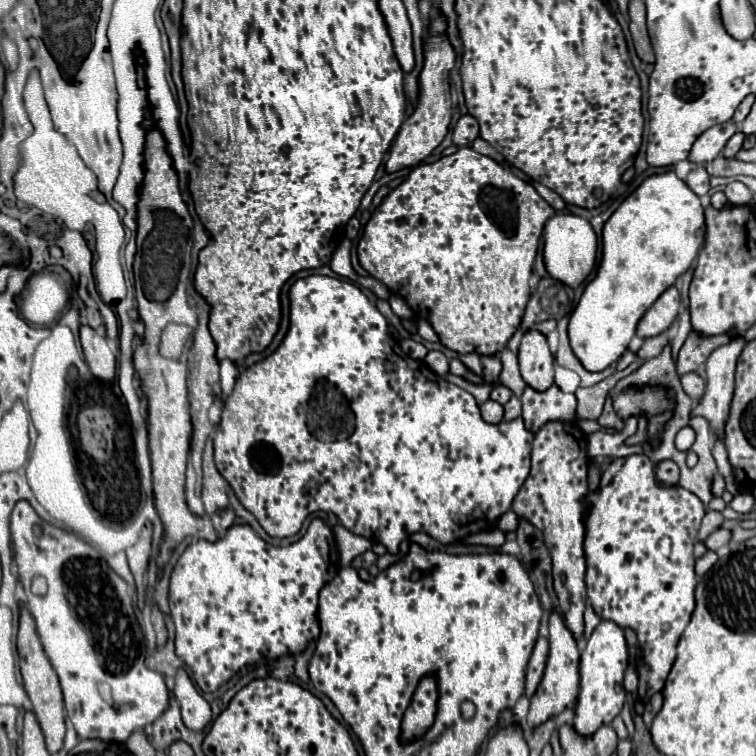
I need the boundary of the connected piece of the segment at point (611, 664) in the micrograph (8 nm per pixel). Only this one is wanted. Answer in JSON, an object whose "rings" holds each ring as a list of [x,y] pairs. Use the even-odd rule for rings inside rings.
{"rings":[[[602,620],[592,632],[586,650],[582,652],[580,658],[580,694],[574,716],[574,728],[580,734],[592,734],[602,724],[610,724],[620,714],[626,698],[626,690],[622,686],[626,664],[628,664],[628,648],[622,628],[616,626],[614,622]]]}

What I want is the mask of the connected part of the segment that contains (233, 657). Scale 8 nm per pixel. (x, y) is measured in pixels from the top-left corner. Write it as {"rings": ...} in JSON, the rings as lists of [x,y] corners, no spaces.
{"rings":[[[320,518],[312,520],[312,524],[308,526],[306,534],[290,544],[290,546],[272,546],[272,544],[266,544],[266,540],[262,540],[250,524],[234,524],[226,530],[226,534],[222,538],[218,538],[216,542],[206,542],[206,540],[196,540],[192,542],[184,552],[182,556],[178,558],[174,570],[172,570],[172,576],[170,576],[169,584],[169,606],[170,616],[175,626],[176,636],[176,654],[178,658],[192,670],[192,676],[196,680],[196,684],[200,686],[202,692],[214,692],[218,686],[222,686],[224,682],[228,682],[242,666],[258,665],[260,662],[268,662],[277,660],[280,656],[296,656],[300,652],[306,650],[306,646],[316,640],[320,636],[320,626],[318,626],[318,620],[316,620],[316,610],[318,610],[318,592],[324,584],[328,584],[338,572],[338,548],[336,548],[336,538],[334,538],[334,532],[332,528],[322,522]]]}

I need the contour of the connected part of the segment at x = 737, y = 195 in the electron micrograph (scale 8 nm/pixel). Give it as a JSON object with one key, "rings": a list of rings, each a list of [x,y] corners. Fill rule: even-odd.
{"rings":[[[730,182],[730,184],[726,184],[724,194],[726,194],[728,202],[730,204],[736,204],[736,206],[742,206],[742,204],[752,202],[752,192],[742,182]]]}

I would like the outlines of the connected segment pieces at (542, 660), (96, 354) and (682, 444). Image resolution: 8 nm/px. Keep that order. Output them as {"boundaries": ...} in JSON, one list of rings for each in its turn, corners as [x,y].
{"boundaries":[[[[538,638],[536,646],[534,646],[534,652],[530,656],[530,662],[528,662],[528,670],[526,670],[526,696],[530,698],[540,680],[542,680],[542,674],[544,674],[544,666],[546,666],[546,658],[548,658],[548,638]]],[[[80,326],[80,344],[92,374],[100,380],[112,380],[116,374],[116,356],[108,348],[104,334],[90,326]]],[[[682,428],[675,438],[676,448],[680,451],[687,452],[695,441],[696,434],[692,428]]]]}

